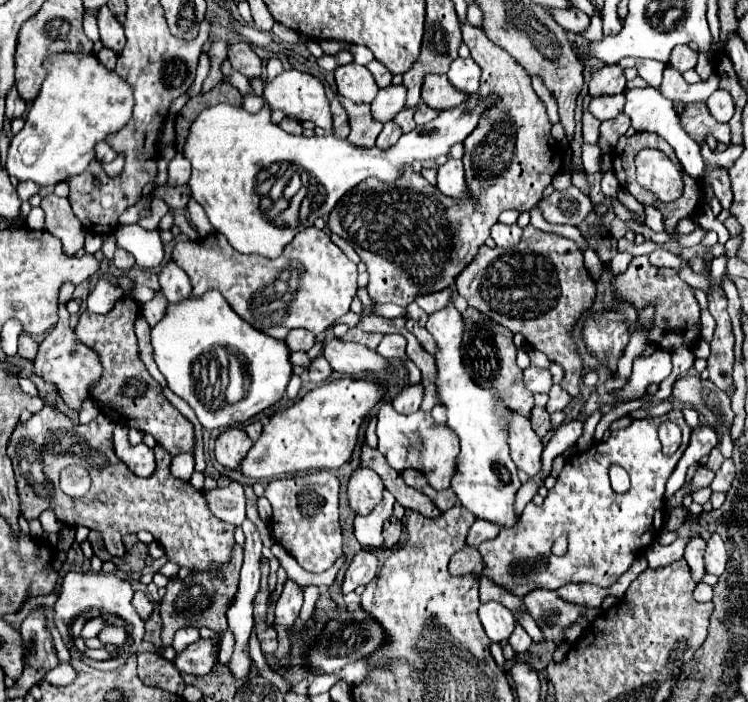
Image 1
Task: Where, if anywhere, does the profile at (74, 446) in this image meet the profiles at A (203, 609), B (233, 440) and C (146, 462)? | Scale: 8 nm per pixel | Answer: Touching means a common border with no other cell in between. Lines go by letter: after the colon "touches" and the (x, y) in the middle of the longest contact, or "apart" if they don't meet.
A: touches (230, 554)
B: apart
C: touches (125, 464)

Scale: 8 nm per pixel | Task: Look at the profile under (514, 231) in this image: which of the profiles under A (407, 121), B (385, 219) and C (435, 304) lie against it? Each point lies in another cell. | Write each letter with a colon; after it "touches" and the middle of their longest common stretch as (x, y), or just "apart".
A: apart
B: touches (492, 227)
C: apart

